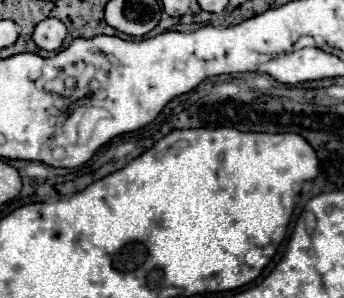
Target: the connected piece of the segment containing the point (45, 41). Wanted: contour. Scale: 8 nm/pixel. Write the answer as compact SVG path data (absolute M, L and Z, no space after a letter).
M45 18L35 26L33 32L33 40L37 46L41 46L43 50L59 50L63 40L67 36L67 28L61 20L57 18Z

